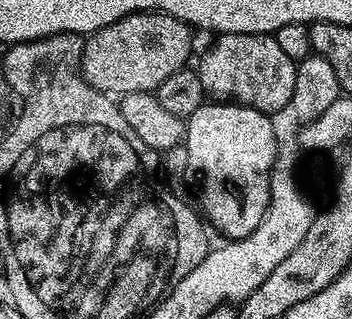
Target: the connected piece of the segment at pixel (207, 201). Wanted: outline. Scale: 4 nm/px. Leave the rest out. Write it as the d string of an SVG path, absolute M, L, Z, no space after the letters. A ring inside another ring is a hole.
M205 102L194 114L186 120L186 145L189 150L189 169L200 179L200 204L204 207L203 215L206 217L207 223L217 228L228 240L241 240L246 238L258 226L258 222L262 222L264 211L268 209L268 201L270 199L270 184L266 177L271 173L272 165L276 163L276 154L278 151L278 143L276 144L276 128L272 125L273 117L267 112L260 112L256 108L250 108L247 104L237 104L235 102L216 102L220 104L211 104Z

